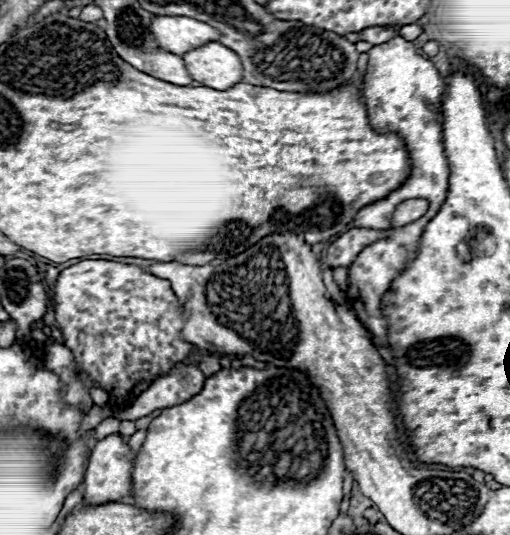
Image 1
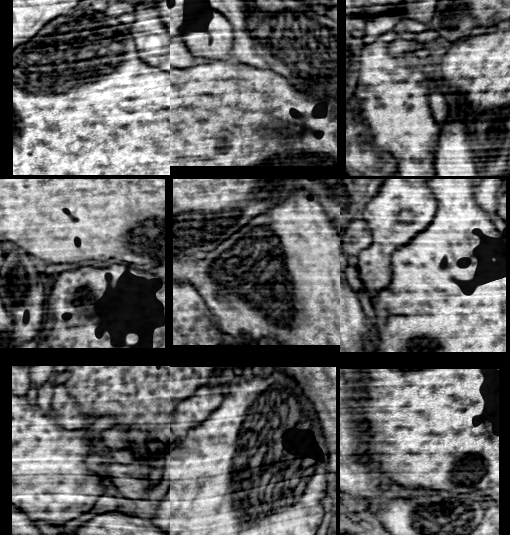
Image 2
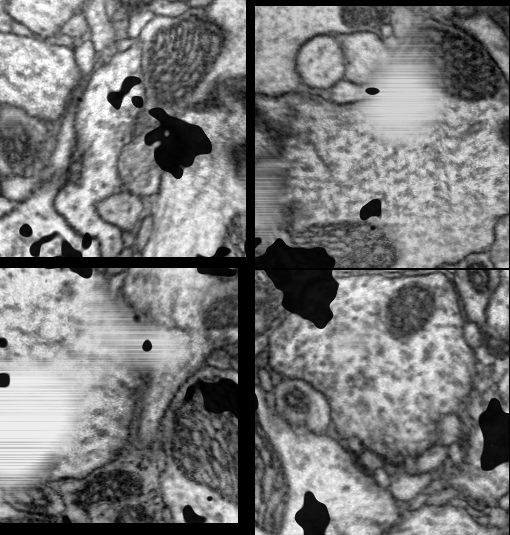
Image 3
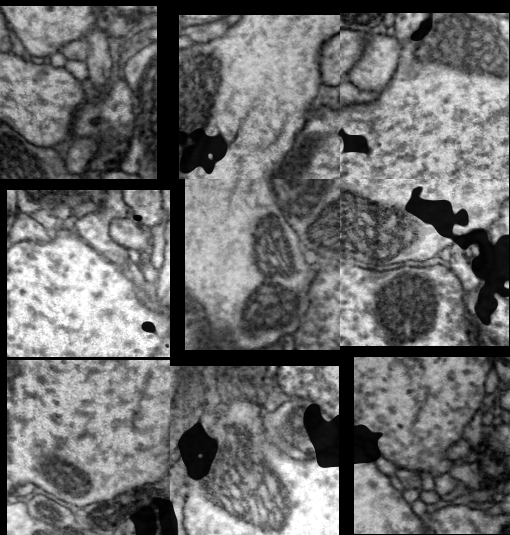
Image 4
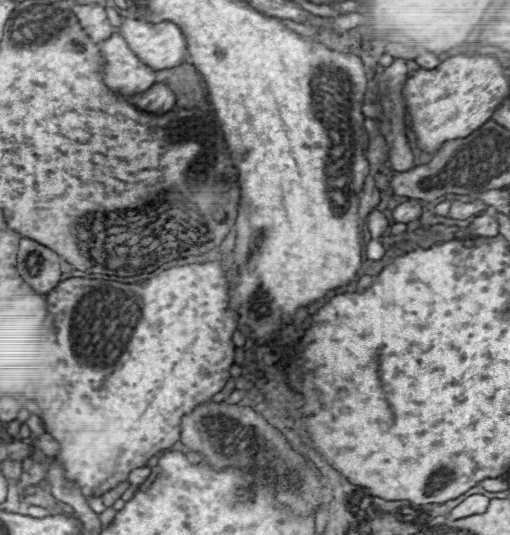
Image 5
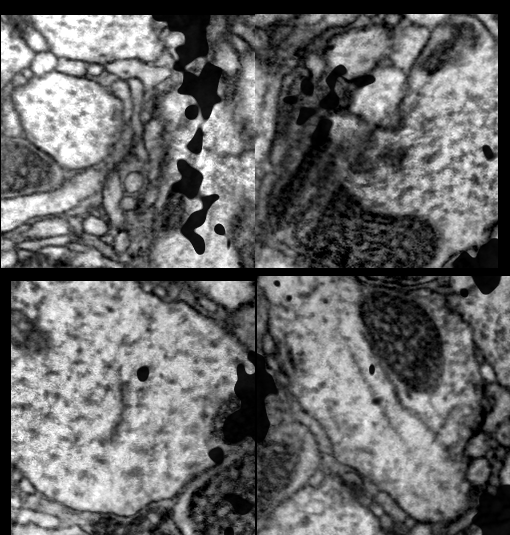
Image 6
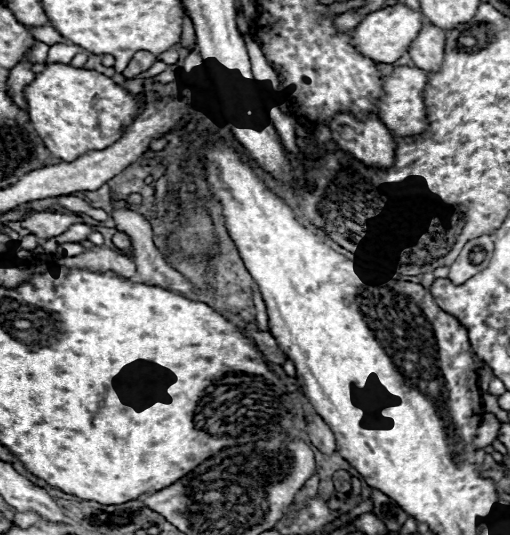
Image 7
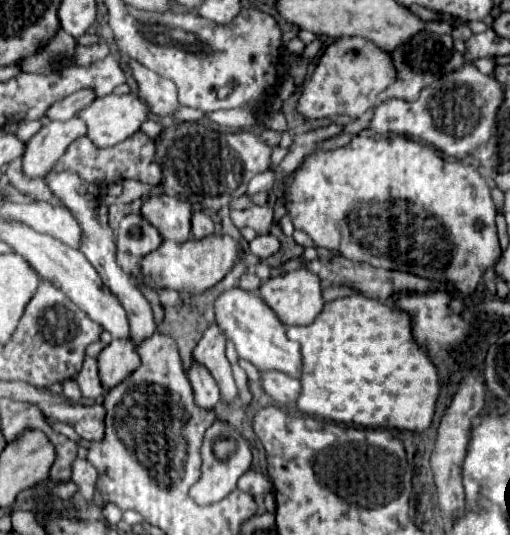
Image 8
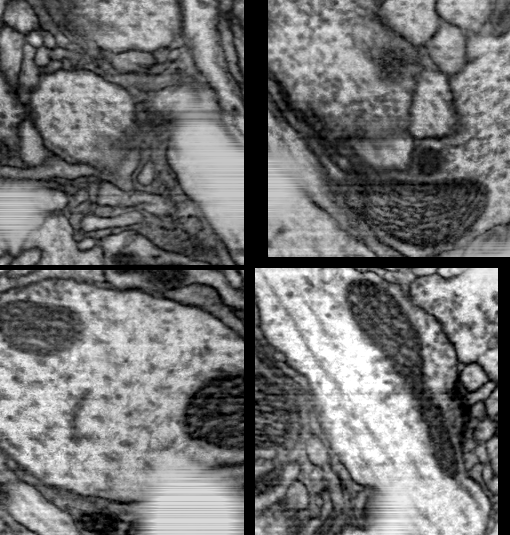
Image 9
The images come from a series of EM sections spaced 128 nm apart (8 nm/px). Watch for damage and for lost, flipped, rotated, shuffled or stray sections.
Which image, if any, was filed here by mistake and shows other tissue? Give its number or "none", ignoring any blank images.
8

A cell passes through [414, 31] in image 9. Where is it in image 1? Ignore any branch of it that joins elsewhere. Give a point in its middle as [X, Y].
[214, 68]

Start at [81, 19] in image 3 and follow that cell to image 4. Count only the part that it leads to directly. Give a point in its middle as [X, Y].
[78, 50]

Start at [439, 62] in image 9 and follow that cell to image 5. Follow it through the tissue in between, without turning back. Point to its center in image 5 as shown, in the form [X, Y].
[92, 20]

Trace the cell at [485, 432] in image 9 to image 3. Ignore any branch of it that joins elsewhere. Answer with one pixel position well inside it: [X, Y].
[437, 456]

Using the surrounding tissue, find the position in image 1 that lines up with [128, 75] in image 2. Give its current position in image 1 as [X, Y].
[111, 78]

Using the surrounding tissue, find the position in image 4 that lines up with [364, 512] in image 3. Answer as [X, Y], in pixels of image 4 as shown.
[380, 503]

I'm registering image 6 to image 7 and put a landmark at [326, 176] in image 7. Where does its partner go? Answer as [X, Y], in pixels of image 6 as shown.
[314, 189]

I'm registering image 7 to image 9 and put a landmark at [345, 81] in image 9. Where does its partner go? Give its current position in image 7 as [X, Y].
[333, 92]

